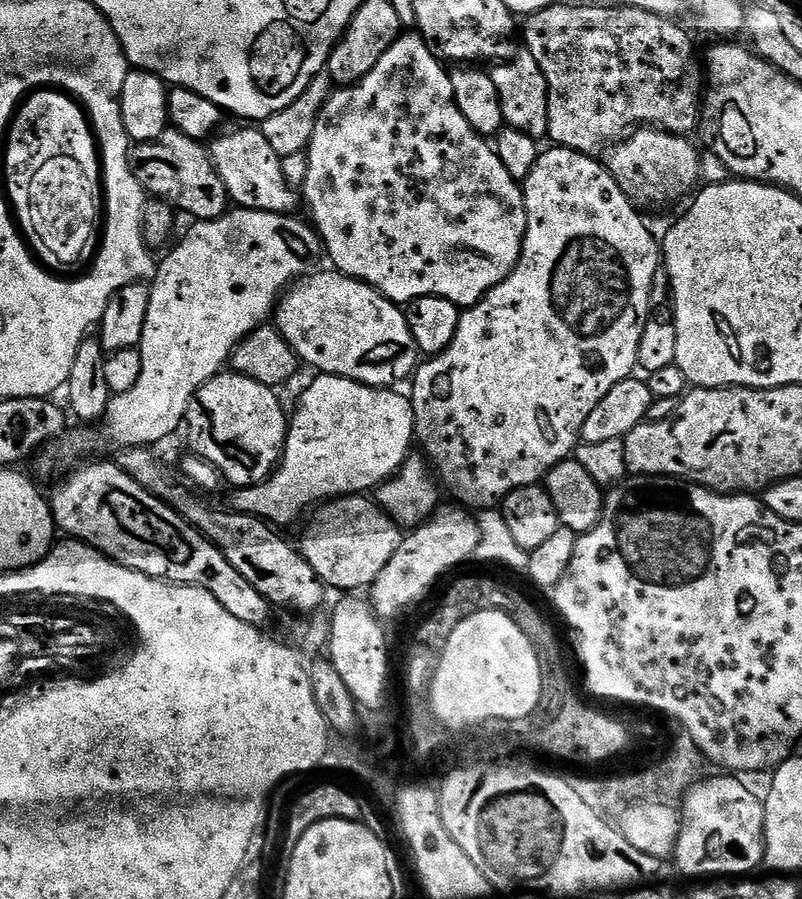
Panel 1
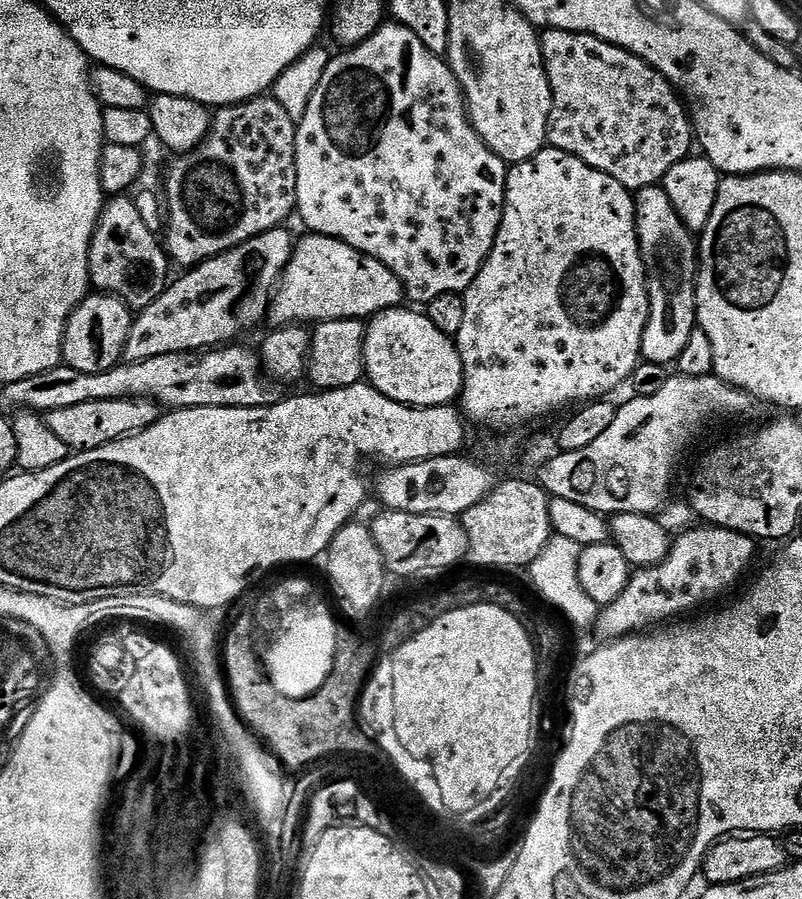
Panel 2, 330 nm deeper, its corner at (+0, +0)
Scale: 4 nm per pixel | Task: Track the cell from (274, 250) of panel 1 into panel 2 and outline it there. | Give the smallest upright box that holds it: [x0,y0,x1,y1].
[271,234,405,325]

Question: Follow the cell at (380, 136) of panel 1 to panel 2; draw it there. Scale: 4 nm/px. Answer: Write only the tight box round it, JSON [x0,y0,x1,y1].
[296,22,509,306]

